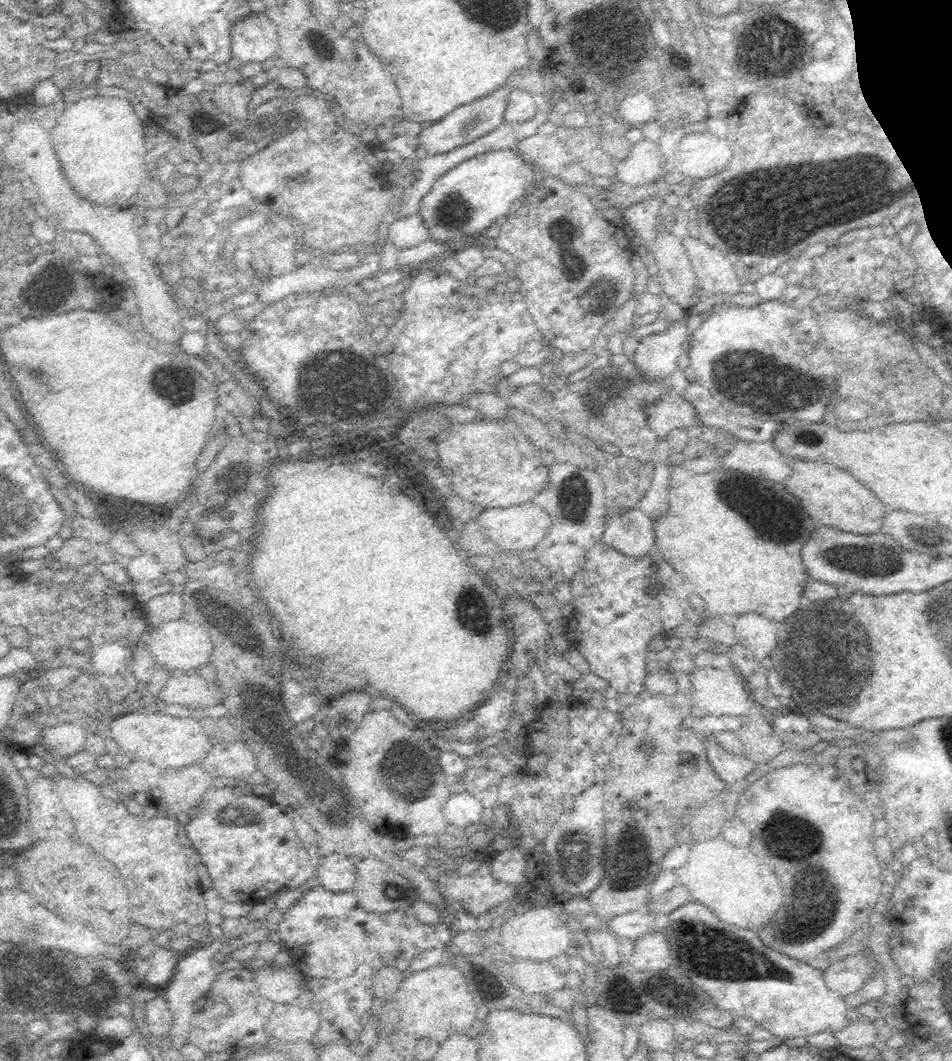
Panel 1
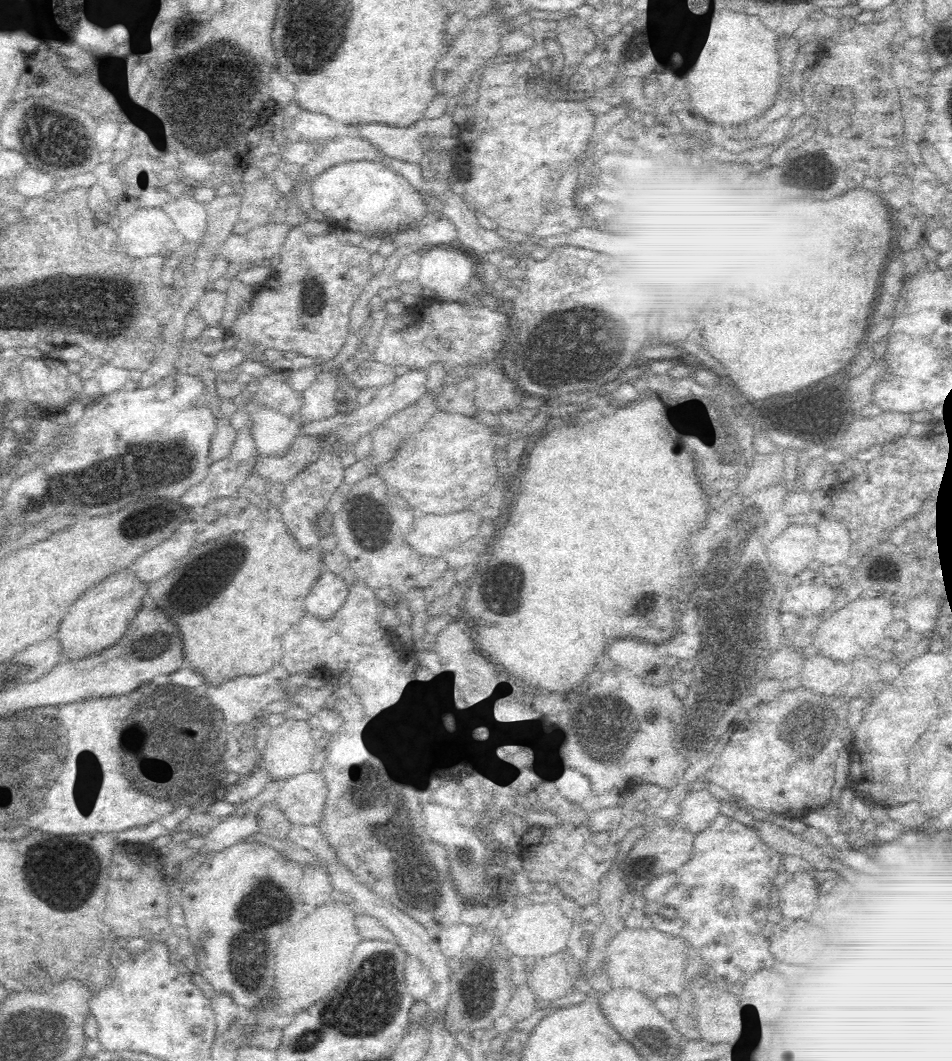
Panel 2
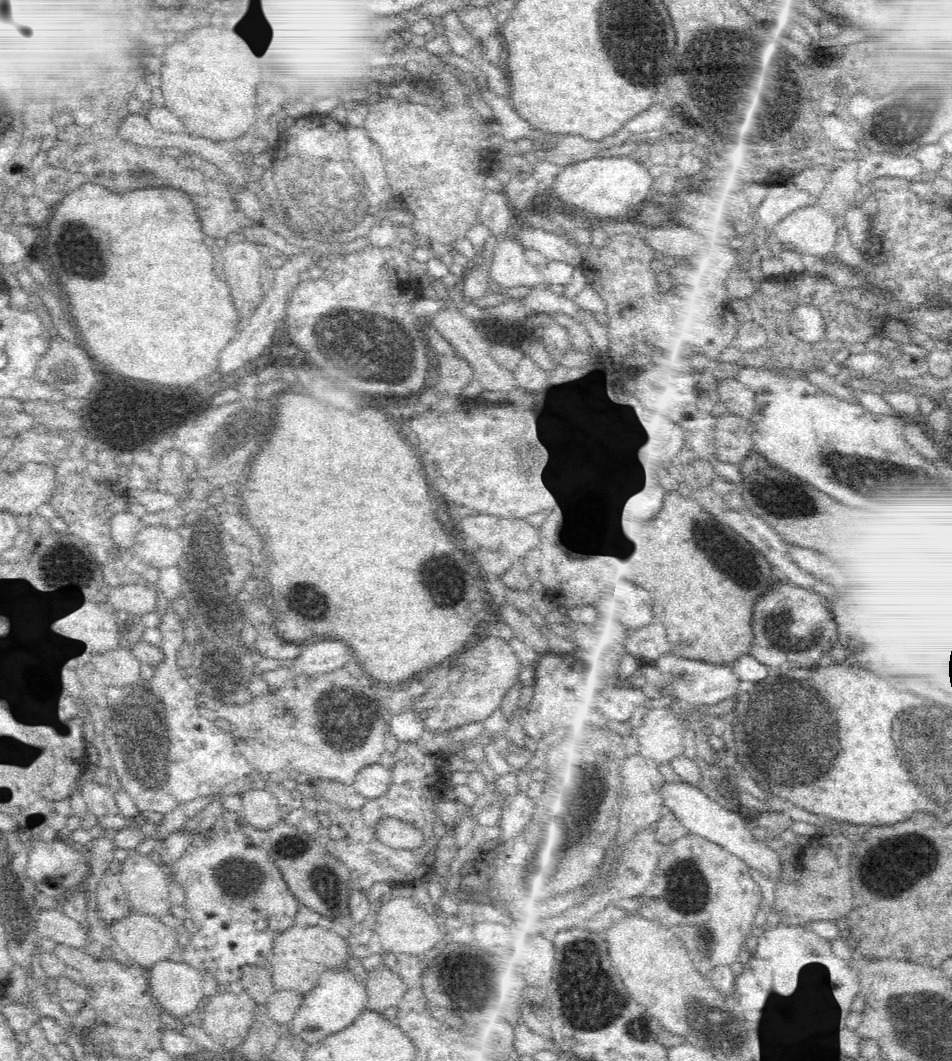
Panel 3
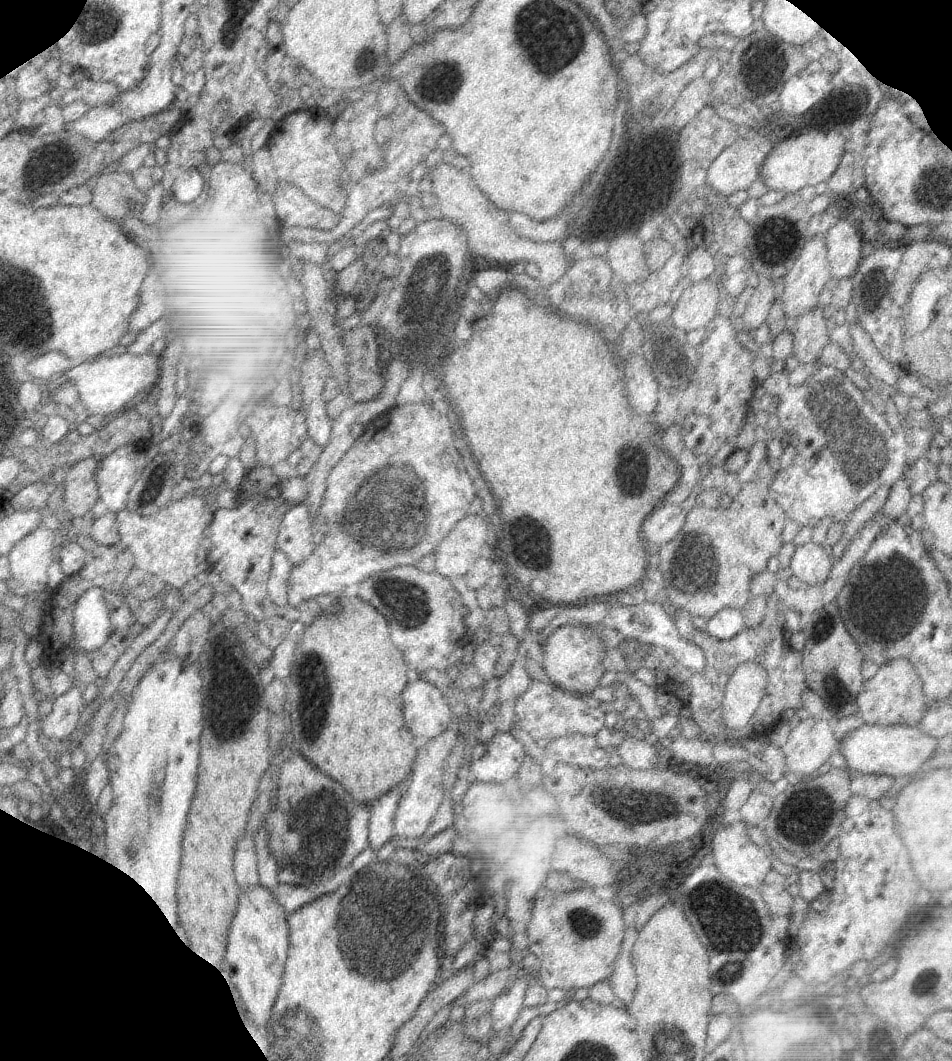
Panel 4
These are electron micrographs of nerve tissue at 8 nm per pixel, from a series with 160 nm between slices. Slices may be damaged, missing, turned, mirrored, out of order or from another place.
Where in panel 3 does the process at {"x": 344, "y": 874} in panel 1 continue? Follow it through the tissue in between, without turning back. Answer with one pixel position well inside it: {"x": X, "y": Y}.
{"x": 260, "y": 810}

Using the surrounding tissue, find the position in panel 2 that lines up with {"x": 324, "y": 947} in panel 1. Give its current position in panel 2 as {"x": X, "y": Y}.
{"x": 738, "y": 887}

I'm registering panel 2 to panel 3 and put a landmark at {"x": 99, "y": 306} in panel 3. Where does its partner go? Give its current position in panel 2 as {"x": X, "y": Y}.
{"x": 851, "y": 301}

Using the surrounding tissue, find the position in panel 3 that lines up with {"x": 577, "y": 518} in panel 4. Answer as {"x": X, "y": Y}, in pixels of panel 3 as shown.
{"x": 387, "y": 584}

